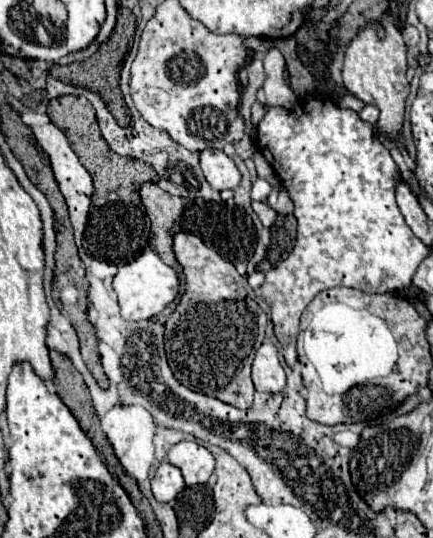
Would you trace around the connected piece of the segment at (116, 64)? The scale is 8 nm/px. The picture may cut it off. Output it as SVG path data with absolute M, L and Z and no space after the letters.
M120 16L118 26L114 28L112 36L110 36L92 56L88 56L88 58L82 60L82 62L72 62L72 64L66 64L66 66L54 64L54 66L50 68L50 74L52 74L54 78L58 78L60 82L80 84L80 86L84 86L84 88L100 94L102 100L106 102L108 110L114 114L114 118L116 118L116 122L118 122L120 126L130 126L130 110L128 110L128 106L126 106L126 102L124 102L124 96L122 96L122 92L120 92L120 66L122 66L122 60L124 60L124 56L126 56L126 52L128 52L128 46L130 46L130 42L132 42L132 38L134 38L134 30L136 30L134 16L132 16L132 20L122 20L122 16Z

